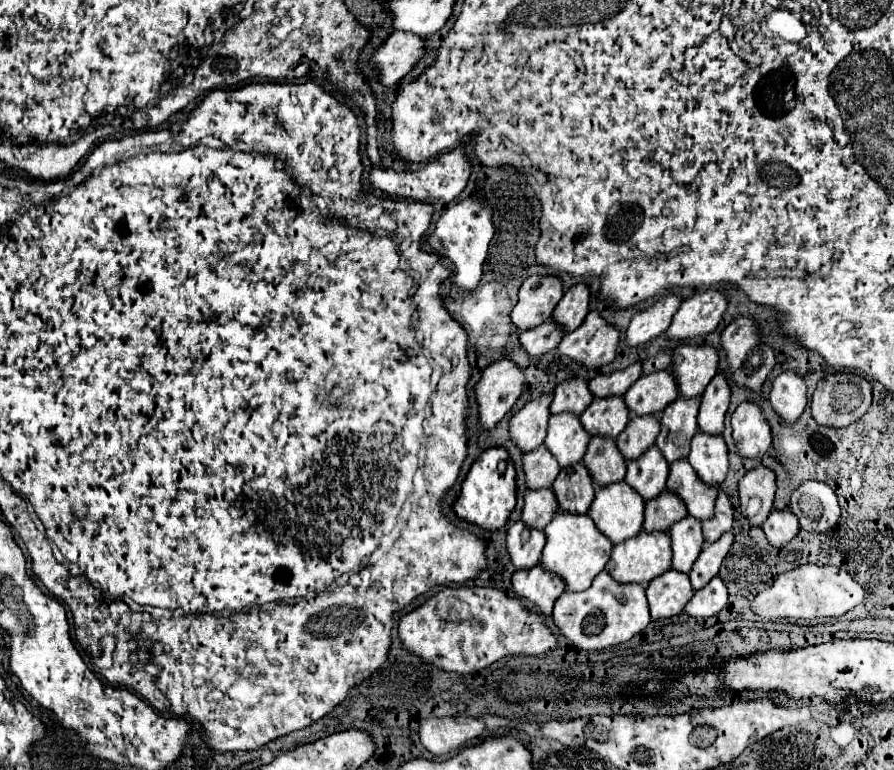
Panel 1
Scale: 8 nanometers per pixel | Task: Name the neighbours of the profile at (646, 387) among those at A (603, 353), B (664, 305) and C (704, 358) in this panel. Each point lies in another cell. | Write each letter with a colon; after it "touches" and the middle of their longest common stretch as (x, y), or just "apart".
A: apart
B: apart
C: touches (675, 381)

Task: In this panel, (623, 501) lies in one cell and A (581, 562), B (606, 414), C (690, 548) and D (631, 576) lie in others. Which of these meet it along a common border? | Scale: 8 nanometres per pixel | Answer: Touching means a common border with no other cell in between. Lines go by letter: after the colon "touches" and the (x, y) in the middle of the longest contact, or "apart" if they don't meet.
A: touches (599, 530)
B: apart
C: apart
D: touches (627, 538)

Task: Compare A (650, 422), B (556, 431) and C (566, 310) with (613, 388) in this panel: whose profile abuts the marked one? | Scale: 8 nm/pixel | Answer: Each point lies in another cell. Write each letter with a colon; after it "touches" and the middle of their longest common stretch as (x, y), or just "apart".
A: apart
B: apart
C: apart

